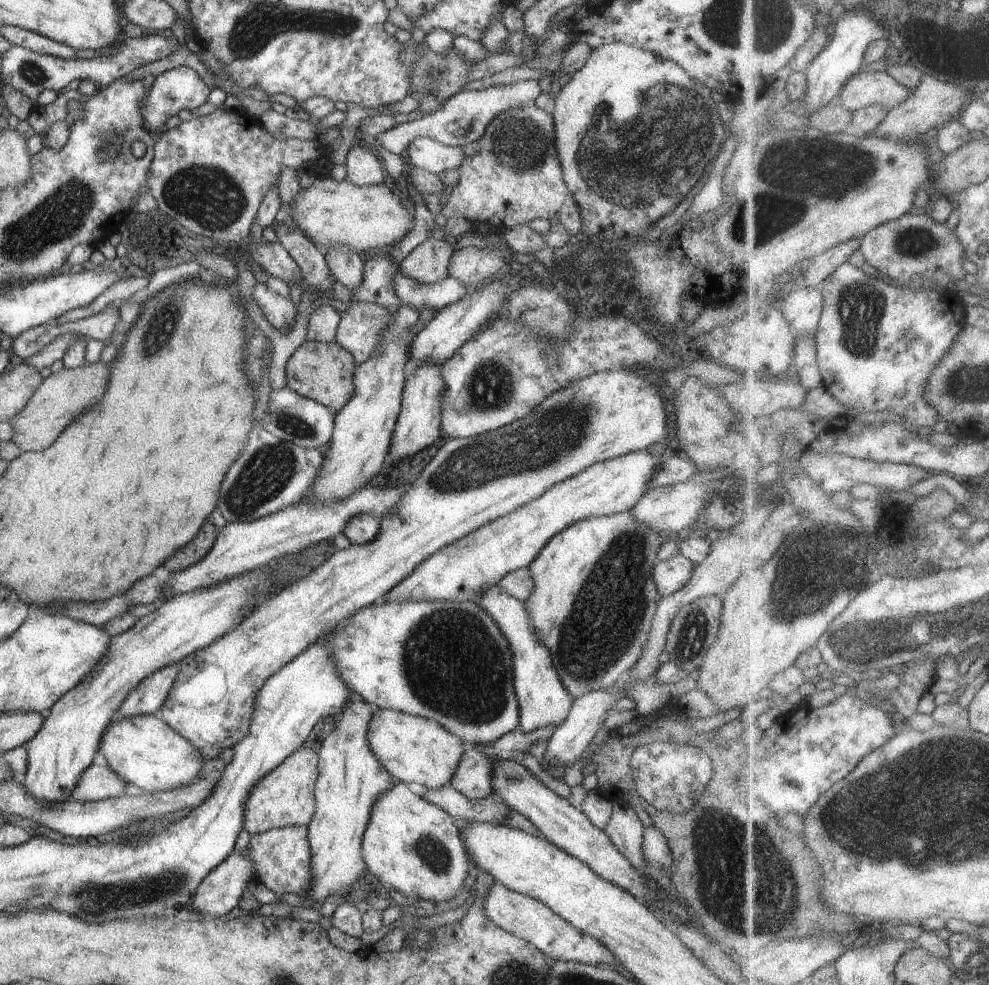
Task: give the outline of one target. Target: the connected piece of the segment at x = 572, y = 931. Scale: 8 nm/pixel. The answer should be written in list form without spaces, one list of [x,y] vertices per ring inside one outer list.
[[[495,882],[484,896],[484,902],[484,912],[494,926],[526,940],[528,944],[533,944],[549,958],[582,964],[618,965],[618,958],[606,946],[602,946],[596,938],[582,934],[578,928],[568,924],[567,920],[562,920],[560,916],[552,912],[551,908],[535,898],[512,891],[503,884]]]

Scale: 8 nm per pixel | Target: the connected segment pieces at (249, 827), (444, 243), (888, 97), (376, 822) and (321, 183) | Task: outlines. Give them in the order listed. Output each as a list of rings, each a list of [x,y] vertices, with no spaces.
[[[300,747],[285,758],[285,762],[258,780],[246,800],[243,829],[256,836],[273,828],[308,826],[315,811],[314,785],[318,776],[318,761],[319,754],[314,750]]]
[[[449,238],[428,240],[418,244],[406,258],[399,262],[398,273],[420,282],[434,284],[448,276],[448,264],[454,252]]]
[[[876,64],[866,66],[850,79],[838,100],[854,112],[876,104],[894,109],[912,94],[908,86],[894,78],[884,66]]]
[[[397,781],[390,790],[378,796],[362,836],[362,854],[369,873],[376,876],[387,888],[415,900],[449,902],[466,887],[468,868],[472,865],[464,848],[458,823],[440,806],[424,800],[412,792],[410,785]]]
[[[317,176],[310,188],[302,188],[294,198],[292,218],[316,248],[327,251],[340,244],[356,252],[368,252],[372,248],[398,244],[413,230],[413,213],[402,204],[400,194],[388,182],[356,186],[347,179],[338,182],[331,176],[323,179]]]

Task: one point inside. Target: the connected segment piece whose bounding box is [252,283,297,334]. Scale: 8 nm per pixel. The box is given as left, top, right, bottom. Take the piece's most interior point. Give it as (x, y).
(279, 311)

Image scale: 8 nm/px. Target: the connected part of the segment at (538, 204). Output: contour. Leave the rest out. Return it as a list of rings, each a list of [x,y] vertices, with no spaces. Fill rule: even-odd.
[[[534,104],[515,107],[498,114],[486,126],[485,134],[479,138],[478,152],[474,156],[465,156],[464,162],[457,168],[460,180],[442,208],[442,216],[446,219],[466,219],[472,224],[487,223],[493,230],[499,229],[501,232],[514,226],[527,225],[534,219],[544,219],[562,226],[562,230],[566,230],[574,240],[580,238],[580,208],[564,182],[564,172],[558,162],[554,138],[553,116]]]

